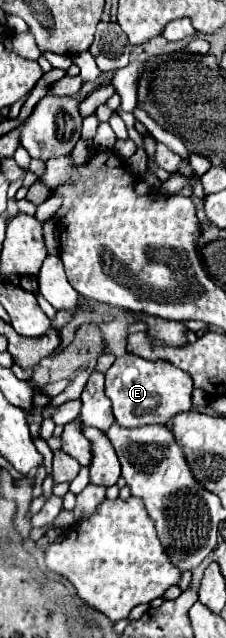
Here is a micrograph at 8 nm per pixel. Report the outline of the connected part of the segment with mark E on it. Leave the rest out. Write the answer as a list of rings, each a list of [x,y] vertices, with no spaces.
[[[127,352],[116,358],[106,372],[106,396],[112,400],[116,424],[138,428],[146,424],[168,424],[176,414],[192,408],[192,378],[168,360],[147,360]]]

